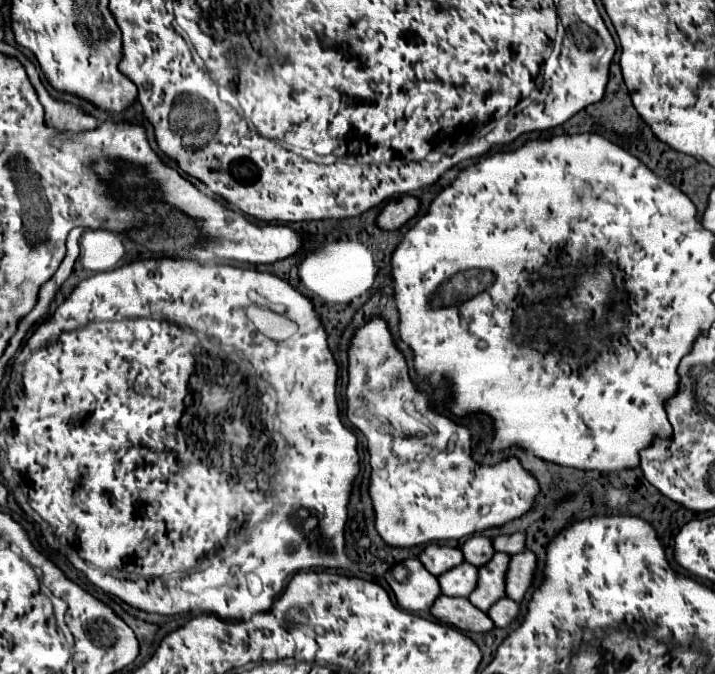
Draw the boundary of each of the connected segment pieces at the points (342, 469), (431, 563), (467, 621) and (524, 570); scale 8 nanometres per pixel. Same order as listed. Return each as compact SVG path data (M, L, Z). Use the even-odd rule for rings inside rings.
M163 258L163 260L133 262L123 268L103 272L89 280L83 280L71 292L71 296L51 314L51 318L45 320L35 330L35 334L27 340L27 344L18 355L18 357L21 356L29 360L20 363L20 365L25 363L23 392L13 414L13 430L9 430L7 434L7 448L9 448L7 458L9 458L9 466L21 472L23 486L27 490L31 507L26 502L22 509L30 521L43 525L44 522L39 516L47 520L55 530L55 536L61 542L67 542L75 548L75 550L65 550L65 556L75 568L79 568L89 578L89 582L93 582L103 592L121 598L129 606L135 606L145 612L155 612L155 614L179 614L179 612L199 610L199 612L219 614L221 618L249 620L253 614L265 612L271 608L273 600L281 596L287 584L285 580L293 576L291 572L323 568L323 566L345 568L351 562L343 550L345 546L343 528L347 520L351 482L359 472L357 438L341 424L341 418L339 418L339 408L335 398L337 364L327 348L327 334L319 322L319 316L315 314L313 304L279 276L257 272L257 270L233 268L233 266L201 266L193 260ZM273 304L281 304L285 312L275 316L275 311L269 308L269 305ZM247 518L249 518L249 526L255 526L255 530L249 534L247 542L241 548L237 546L237 550L225 552L229 544L233 548L233 538L241 534L241 528L247 522ZM171 574L179 576L179 580L151 580L151 578L163 578ZM248 584L261 584L261 593L253 596L253 591Z
M429 544L423 554L419 556L419 560L423 562L423 566L433 574L433 576L441 576L447 570L451 570L453 566L463 564L463 552L459 548L449 548L449 546L437 546L437 544Z
M439 596L431 606L431 614L443 622L451 624L465 632L491 632L495 624L491 618L481 612L479 608L471 606L467 598L453 598L453 596Z
M525 550L521 554L511 556L509 570L507 570L507 598L513 598L517 602L523 600L525 592L533 584L533 576L537 570L537 556L531 550Z

